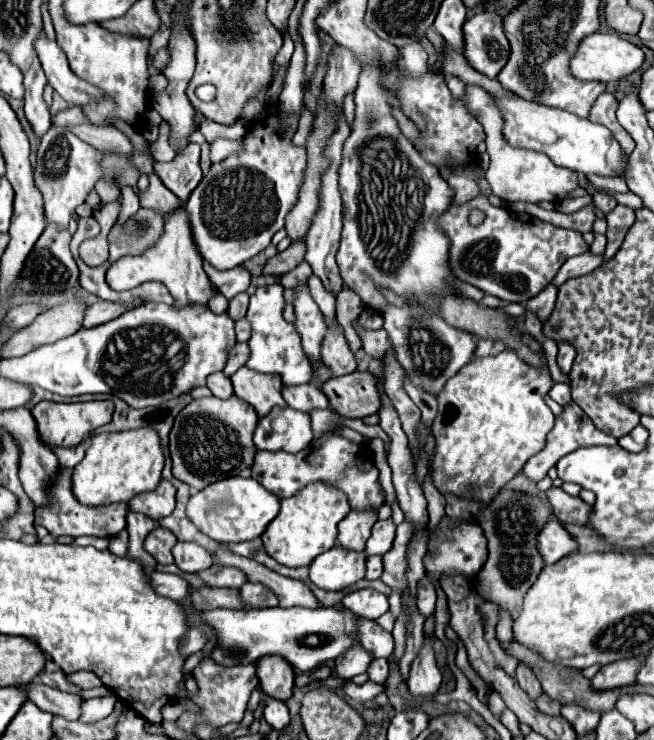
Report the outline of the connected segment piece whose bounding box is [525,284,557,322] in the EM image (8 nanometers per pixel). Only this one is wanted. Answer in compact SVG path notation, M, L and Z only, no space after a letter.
M549 284L543 292L539 292L539 296L531 298L531 300L525 304L525 308L527 308L529 312L533 312L541 322L545 322L545 320L551 316L551 312L553 312L555 300L557 300L557 288Z

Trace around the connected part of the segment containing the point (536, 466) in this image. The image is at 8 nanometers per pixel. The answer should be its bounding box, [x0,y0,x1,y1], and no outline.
[521,402,617,482]

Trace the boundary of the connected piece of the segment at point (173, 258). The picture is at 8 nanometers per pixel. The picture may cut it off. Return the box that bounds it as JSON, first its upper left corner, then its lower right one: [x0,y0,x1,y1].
[107,208,217,308]

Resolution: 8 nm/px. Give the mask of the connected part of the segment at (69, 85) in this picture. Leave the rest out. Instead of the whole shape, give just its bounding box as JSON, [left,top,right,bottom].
[35,30,103,106]

